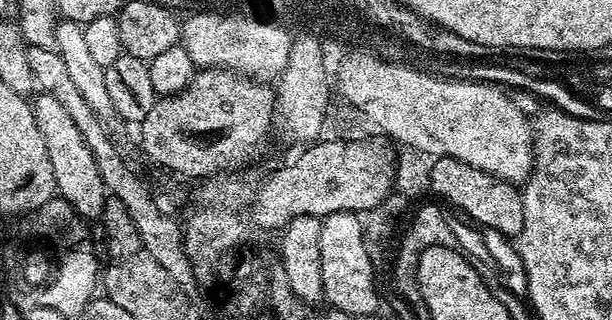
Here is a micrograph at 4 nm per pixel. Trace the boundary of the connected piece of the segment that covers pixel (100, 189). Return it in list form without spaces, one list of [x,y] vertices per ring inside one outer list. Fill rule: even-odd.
[[[39,92],[32,104],[36,128],[40,130],[40,135],[44,135],[44,147],[48,147],[48,159],[56,175],[57,196],[63,197],[83,219],[101,218],[108,200],[104,179],[100,177],[100,167],[96,167],[96,159],[92,157],[92,151],[80,135],[72,115],[68,115],[68,110],[47,93]]]

